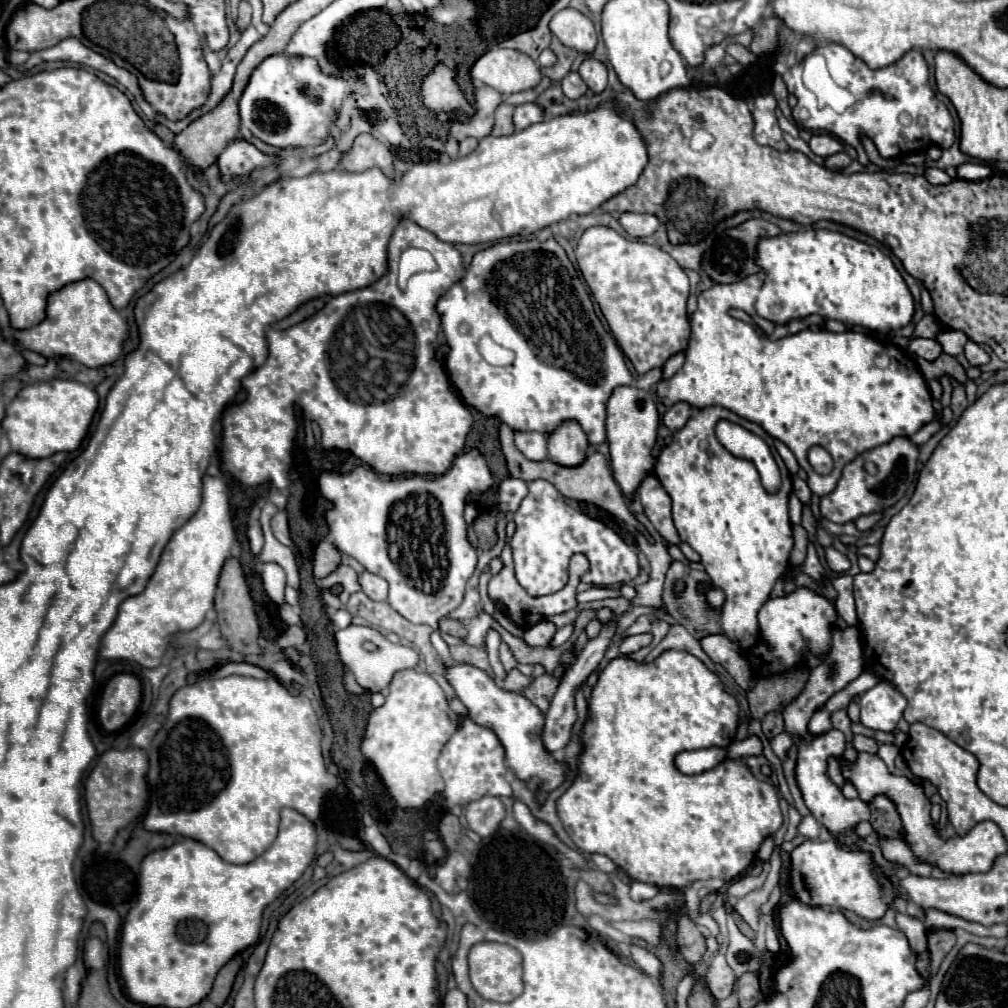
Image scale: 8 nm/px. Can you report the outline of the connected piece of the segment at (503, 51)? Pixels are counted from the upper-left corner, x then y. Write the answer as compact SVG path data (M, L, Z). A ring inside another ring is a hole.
M500 46L484 52L470 68L470 80L486 84L502 94L530 90L540 78L540 68L528 54Z

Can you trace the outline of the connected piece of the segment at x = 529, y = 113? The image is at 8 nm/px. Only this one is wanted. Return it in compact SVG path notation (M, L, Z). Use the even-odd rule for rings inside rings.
M528 102L528 104L520 104L516 106L516 112L514 112L514 126L516 126L516 132L518 130L524 130L536 122L542 122L546 118L544 110L534 104L534 102Z

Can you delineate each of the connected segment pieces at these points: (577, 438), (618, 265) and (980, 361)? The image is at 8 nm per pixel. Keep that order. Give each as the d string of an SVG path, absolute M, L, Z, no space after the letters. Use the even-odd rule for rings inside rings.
M564 420L548 434L548 458L562 466L578 466L588 450L586 434L576 420Z
M594 226L578 240L576 260L618 346L638 374L662 368L670 356L688 348L690 320L686 302L690 280L670 254L662 252L658 246L628 240L612 228Z
M972 340L966 342L966 348L964 348L964 354L968 358L968 362L972 366L984 366L990 362L990 354L980 346L980 344L974 344Z

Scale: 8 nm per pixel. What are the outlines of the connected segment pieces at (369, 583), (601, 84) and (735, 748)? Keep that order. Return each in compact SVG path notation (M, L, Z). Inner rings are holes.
M362 572L360 574L360 586L362 586L362 592L370 600L384 602L386 596L388 596L388 584L386 584L386 580L382 580L380 576L376 576L372 572Z
M588 56L580 64L578 74L584 78L584 82L588 84L588 88L592 88L594 92L602 92L606 88L606 66L600 60Z
M746 736L744 740L734 740L728 746L728 758L746 758L762 754L762 740L758 736Z

